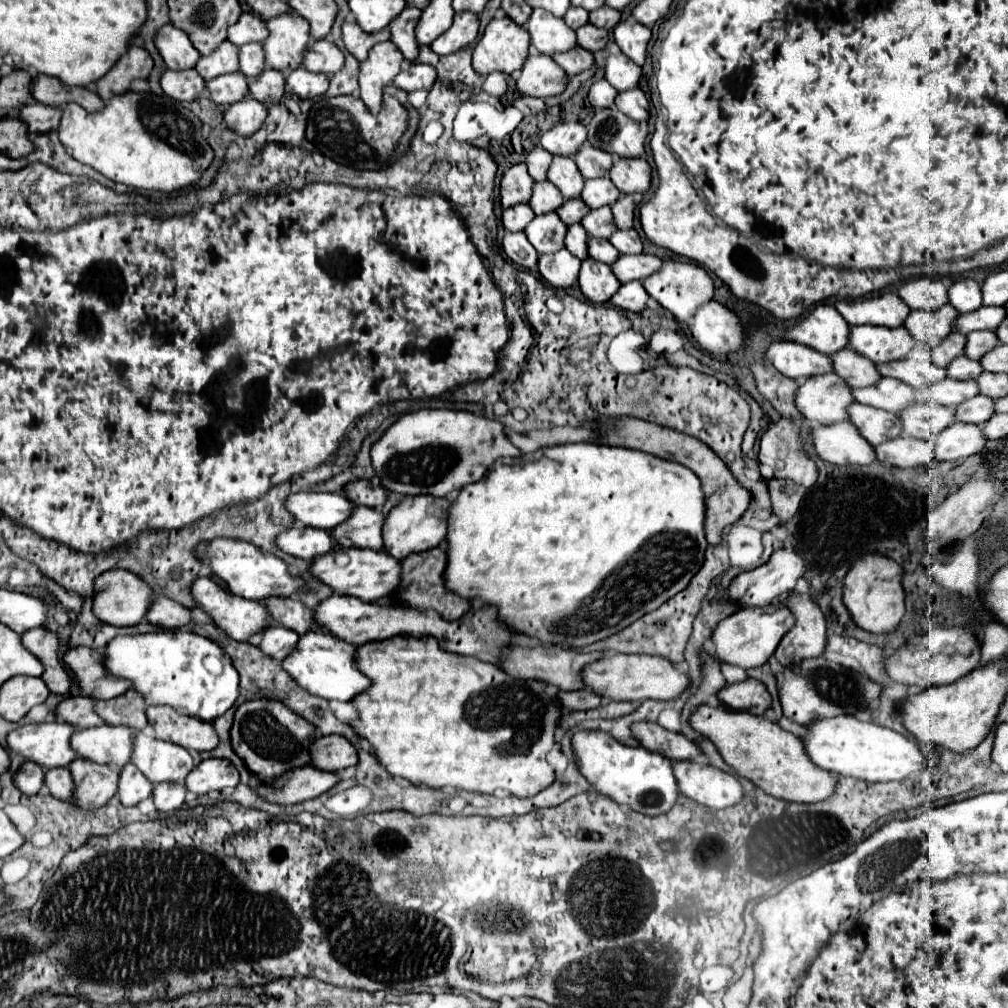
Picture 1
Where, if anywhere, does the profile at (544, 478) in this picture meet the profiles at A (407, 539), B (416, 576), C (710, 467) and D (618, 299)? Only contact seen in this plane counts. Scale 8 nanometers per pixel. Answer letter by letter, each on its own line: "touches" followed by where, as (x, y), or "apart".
A: touches (447, 522)
B: touches (445, 576)
C: touches (680, 464)
D: apart

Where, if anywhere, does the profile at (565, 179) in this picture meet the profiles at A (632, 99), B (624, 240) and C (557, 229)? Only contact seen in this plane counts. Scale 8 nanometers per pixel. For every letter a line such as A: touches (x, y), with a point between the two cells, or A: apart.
A: apart
B: apart
C: apart

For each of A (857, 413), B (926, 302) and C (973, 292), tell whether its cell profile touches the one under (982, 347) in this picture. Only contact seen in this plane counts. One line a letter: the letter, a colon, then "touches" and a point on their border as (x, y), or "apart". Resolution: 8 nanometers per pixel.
A: apart
B: apart
C: apart

